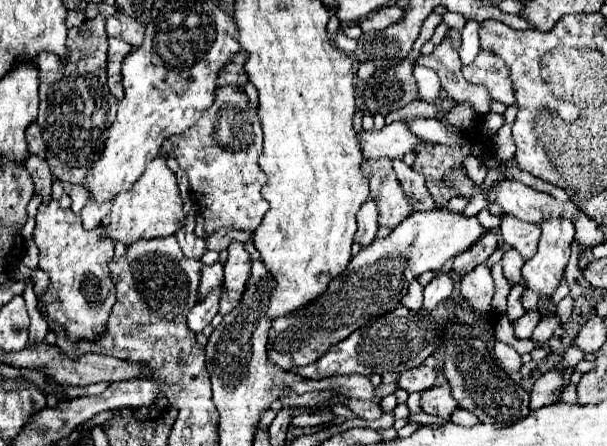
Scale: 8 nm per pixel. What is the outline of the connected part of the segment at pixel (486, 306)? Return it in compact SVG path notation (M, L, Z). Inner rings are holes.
M478 265L470 273L466 273L460 281L460 295L478 315L490 315L490 303L494 295L494 281L490 269L486 265Z

